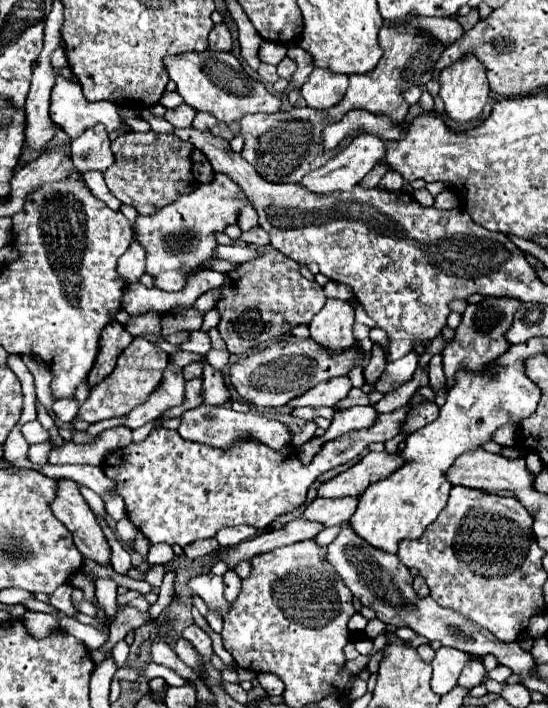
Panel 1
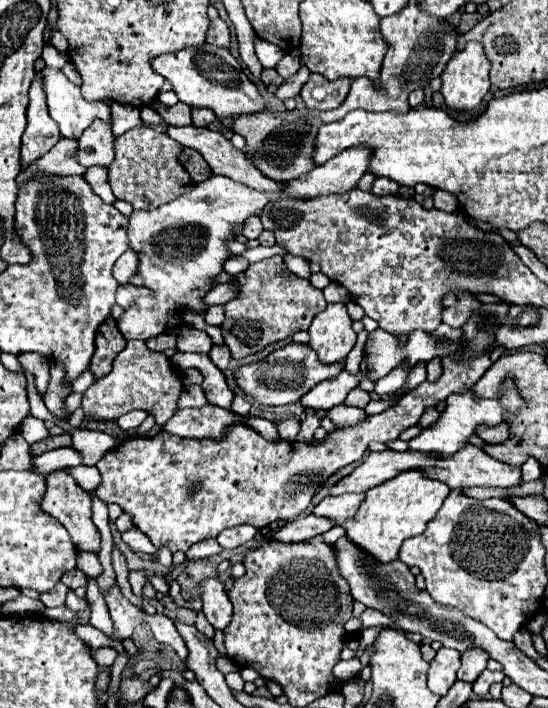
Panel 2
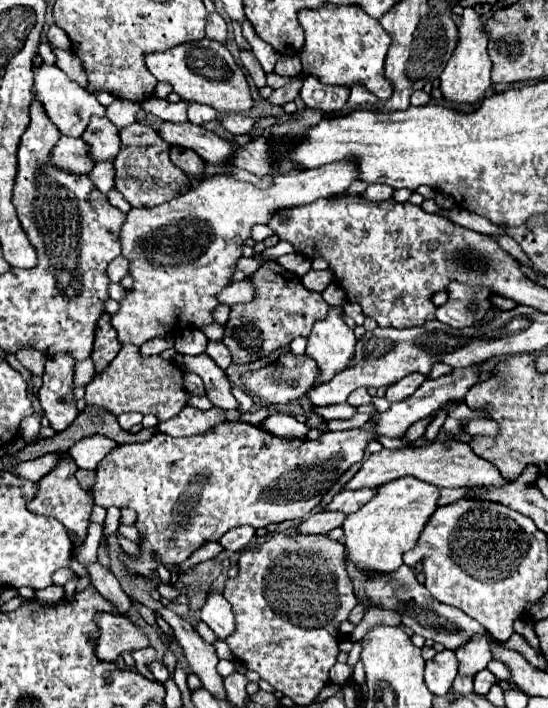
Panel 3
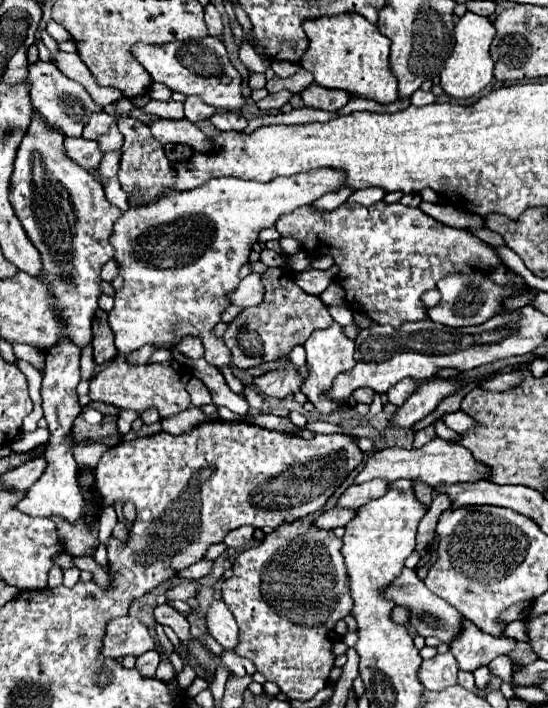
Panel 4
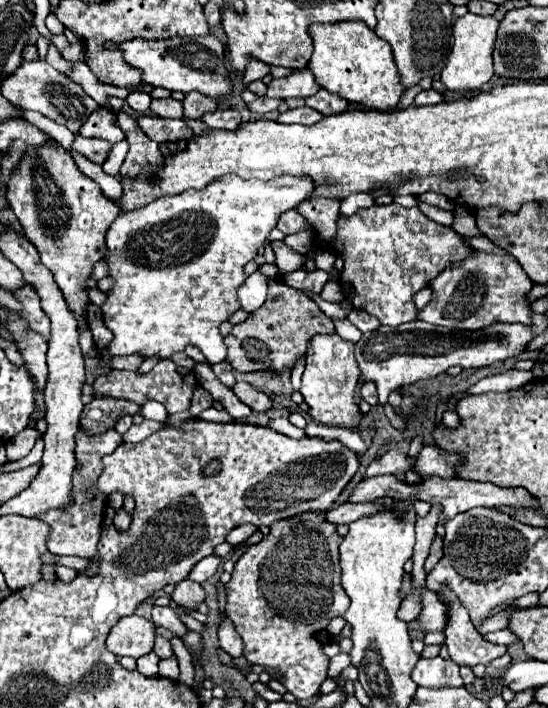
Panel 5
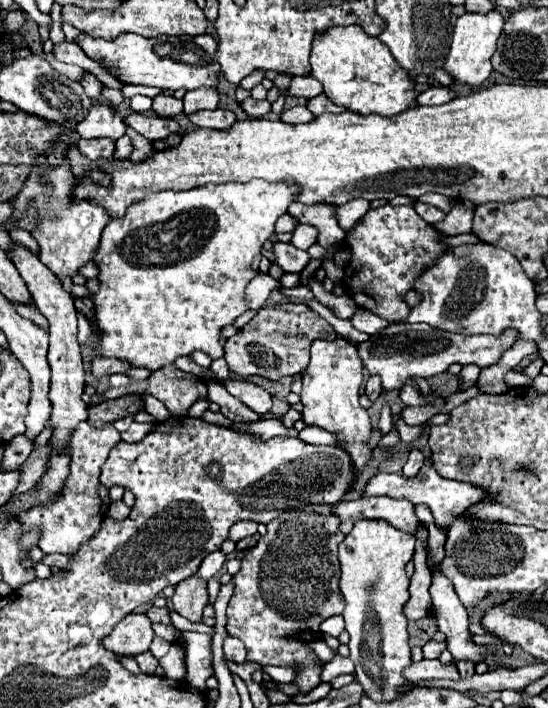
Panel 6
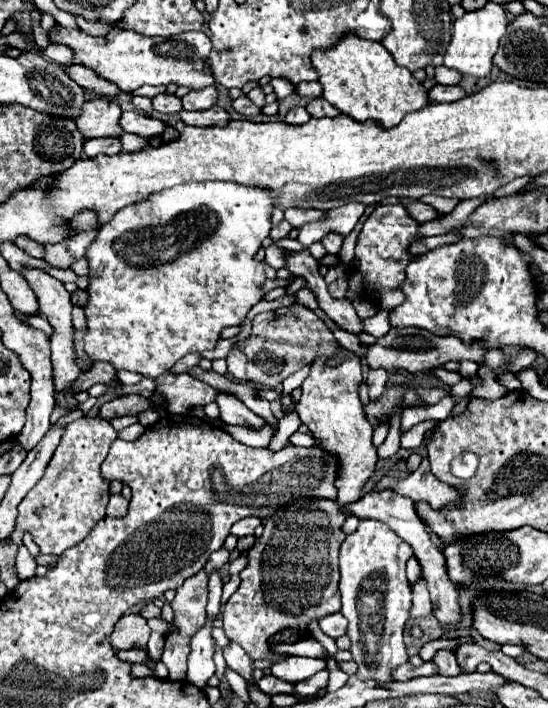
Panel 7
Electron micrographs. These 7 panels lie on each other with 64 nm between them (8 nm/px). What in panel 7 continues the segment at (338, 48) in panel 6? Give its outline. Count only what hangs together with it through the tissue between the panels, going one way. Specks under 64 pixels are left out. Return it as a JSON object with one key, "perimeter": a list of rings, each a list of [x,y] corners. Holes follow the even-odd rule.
{"perimeter":[[[344,36],[336,48],[316,50],[312,54],[312,64],[318,70],[320,84],[324,86],[322,96],[338,108],[342,114],[366,122],[374,120],[384,130],[394,128],[408,112],[416,112],[428,106],[428,90],[412,76],[404,66],[398,66],[392,54],[376,42],[362,40],[356,36]]]}

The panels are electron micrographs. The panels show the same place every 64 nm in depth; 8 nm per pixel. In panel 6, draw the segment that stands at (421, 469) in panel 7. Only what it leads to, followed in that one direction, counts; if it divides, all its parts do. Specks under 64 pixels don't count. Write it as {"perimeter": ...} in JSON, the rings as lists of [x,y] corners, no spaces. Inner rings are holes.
{"perimeter":[[[424,464],[418,472],[418,476],[414,478],[404,478],[404,476],[398,476],[398,474],[376,474],[368,486],[366,486],[366,492],[364,496],[390,496],[390,498],[406,498],[410,500],[412,504],[426,504],[430,506],[432,514],[434,514],[434,520],[436,524],[446,524],[446,522],[452,522],[456,516],[460,516],[460,512],[464,512],[466,508],[470,508],[472,504],[478,504],[486,498],[486,490],[480,490],[472,484],[466,484],[466,482],[456,482],[456,480],[446,480],[446,478],[440,478],[436,474],[434,468],[428,468],[428,464]]]}

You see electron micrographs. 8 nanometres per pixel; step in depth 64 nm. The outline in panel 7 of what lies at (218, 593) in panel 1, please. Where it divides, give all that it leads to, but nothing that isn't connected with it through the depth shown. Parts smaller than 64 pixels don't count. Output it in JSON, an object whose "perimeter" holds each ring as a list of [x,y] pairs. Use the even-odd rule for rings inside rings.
{"perimeter":[[[230,644],[228,648],[224,648],[224,660],[226,660],[226,664],[234,670],[234,672],[238,672],[248,684],[254,684],[254,678],[252,678],[252,660],[248,658],[248,654],[244,652],[244,648],[242,646],[238,646],[238,644]]]}

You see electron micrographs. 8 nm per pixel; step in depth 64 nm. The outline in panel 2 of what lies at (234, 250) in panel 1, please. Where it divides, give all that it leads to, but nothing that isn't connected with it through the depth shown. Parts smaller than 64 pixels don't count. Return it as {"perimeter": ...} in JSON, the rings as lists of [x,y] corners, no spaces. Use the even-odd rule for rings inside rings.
{"perimeter":[[[278,244],[272,246],[272,248],[264,248],[264,246],[250,248],[250,250],[244,252],[244,258],[250,260],[250,262],[260,262],[260,260],[264,260],[264,258],[272,258],[272,256],[276,256],[276,254],[284,256],[284,248],[280,248]]]}

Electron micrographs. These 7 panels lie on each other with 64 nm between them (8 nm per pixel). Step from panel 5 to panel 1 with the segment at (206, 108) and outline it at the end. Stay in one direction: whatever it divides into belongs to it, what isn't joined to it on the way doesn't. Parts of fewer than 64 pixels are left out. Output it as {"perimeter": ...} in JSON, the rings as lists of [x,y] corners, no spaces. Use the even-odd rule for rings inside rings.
{"perimeter":[[[198,112],[196,118],[194,118],[194,126],[198,130],[212,130],[214,124],[216,124],[216,118],[212,114],[208,114],[208,112]]]}

